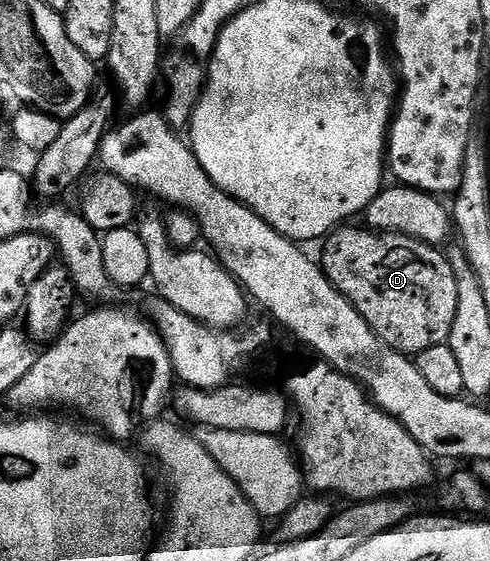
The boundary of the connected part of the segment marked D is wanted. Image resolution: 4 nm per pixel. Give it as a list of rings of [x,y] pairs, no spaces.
[[[339,227],[322,242],[321,268],[333,287],[357,307],[369,327],[390,349],[417,355],[450,342],[453,319],[457,319],[457,279],[451,258],[442,248],[426,245],[400,233],[380,233],[370,227],[347,229]]]

